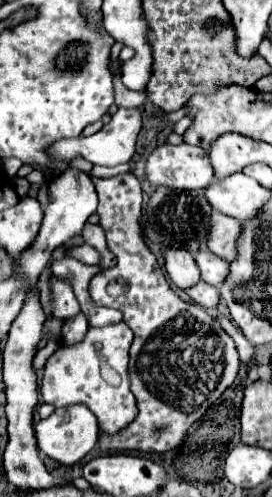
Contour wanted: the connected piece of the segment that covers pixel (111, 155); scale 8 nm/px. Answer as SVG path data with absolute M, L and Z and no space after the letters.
M118 107L112 119L96 135L64 139L64 143L56 143L56 147L52 147L52 155L60 155L60 159L64 161L70 161L72 157L82 155L90 163L106 165L106 167L128 163L136 151L136 139L138 139L138 129L140 129L138 125L142 125L142 111L138 107Z

